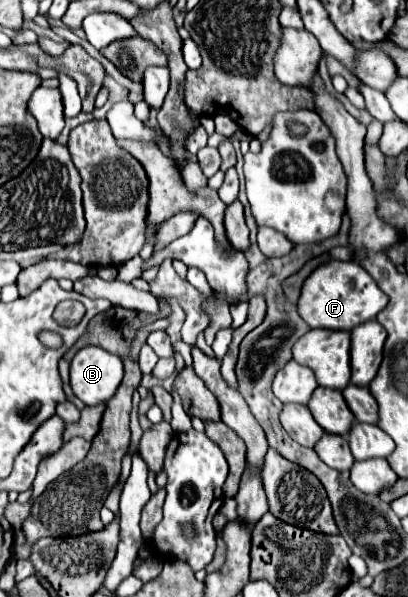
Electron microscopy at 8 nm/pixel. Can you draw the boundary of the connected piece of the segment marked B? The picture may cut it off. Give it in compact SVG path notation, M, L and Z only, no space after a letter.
M89 345L71 361L71 389L85 405L107 403L123 379L123 361L101 347Z

